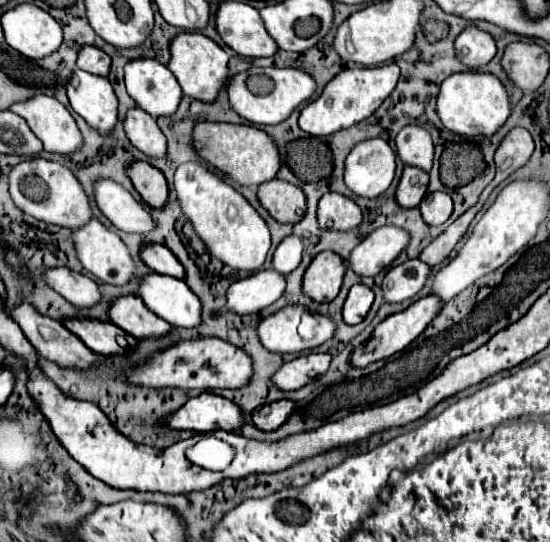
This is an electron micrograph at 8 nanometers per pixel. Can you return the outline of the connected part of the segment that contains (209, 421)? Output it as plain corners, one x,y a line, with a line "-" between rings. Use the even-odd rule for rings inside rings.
205,391
195,397
189,397
189,401
177,411
173,411
173,415
167,415
163,423
175,431
233,431
241,425
241,409
229,399

